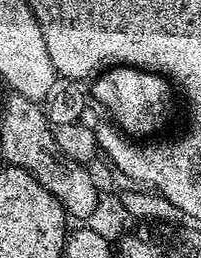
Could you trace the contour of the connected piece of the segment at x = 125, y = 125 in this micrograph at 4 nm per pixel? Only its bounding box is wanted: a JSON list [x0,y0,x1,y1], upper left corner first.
[91,67,175,137]

